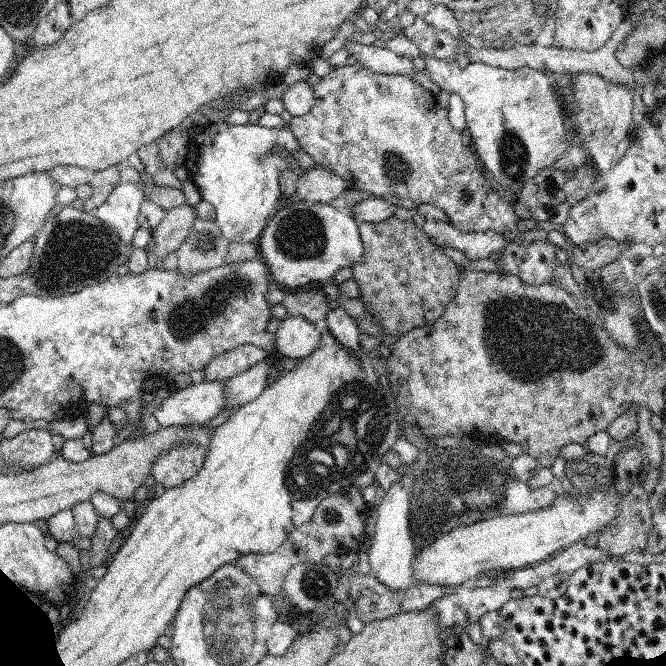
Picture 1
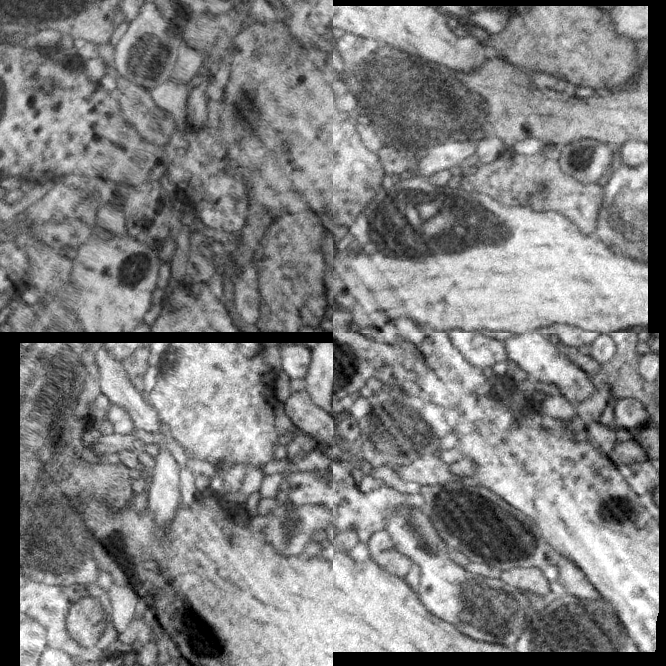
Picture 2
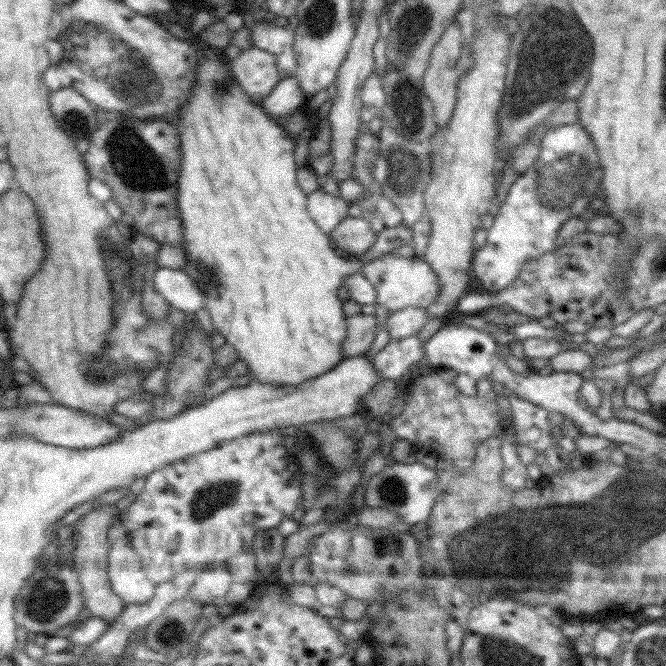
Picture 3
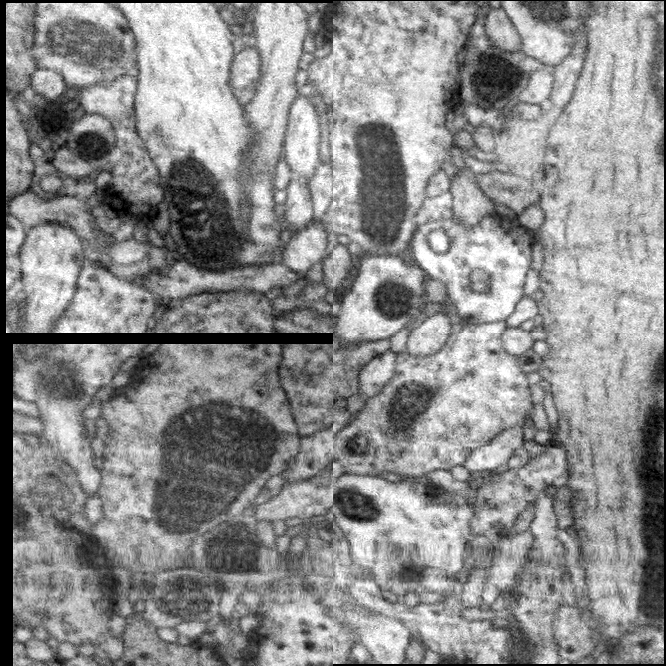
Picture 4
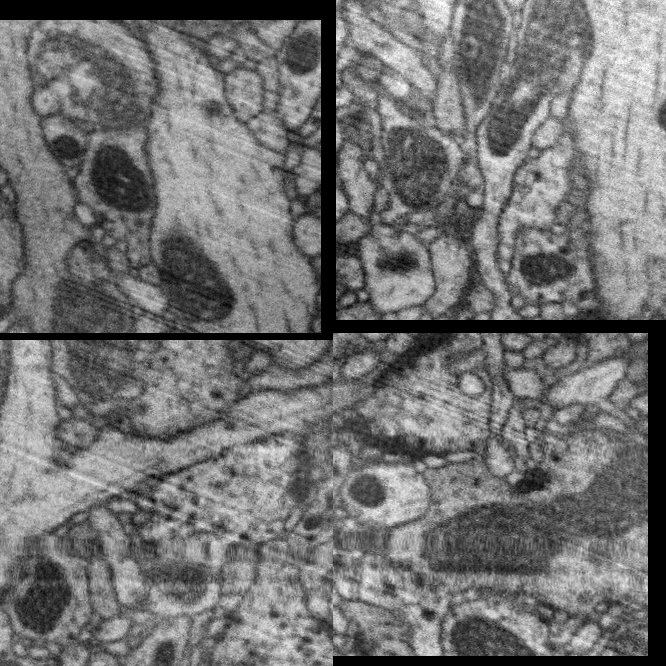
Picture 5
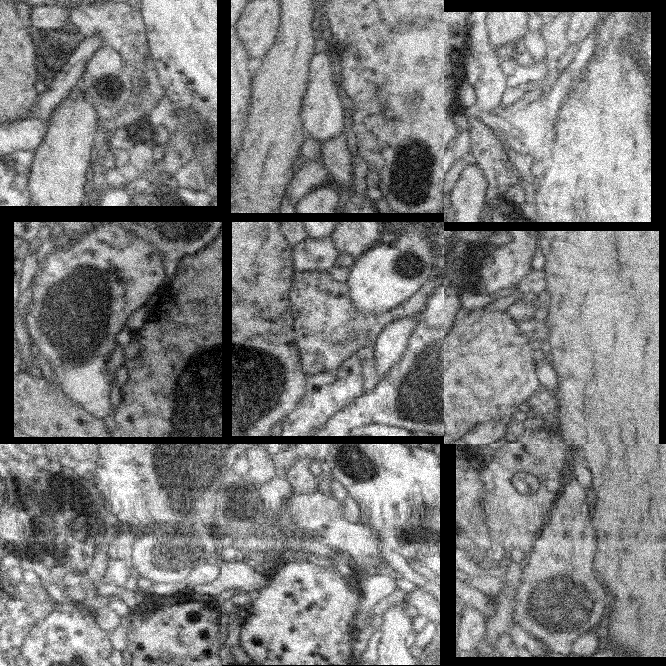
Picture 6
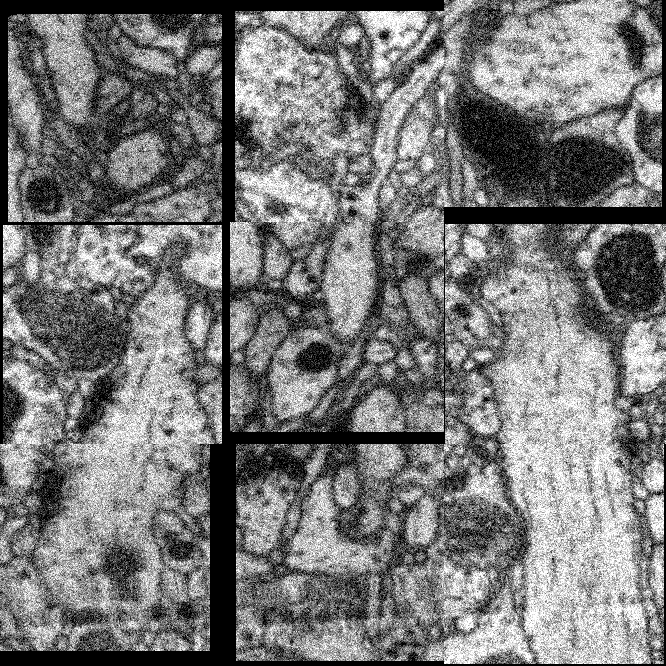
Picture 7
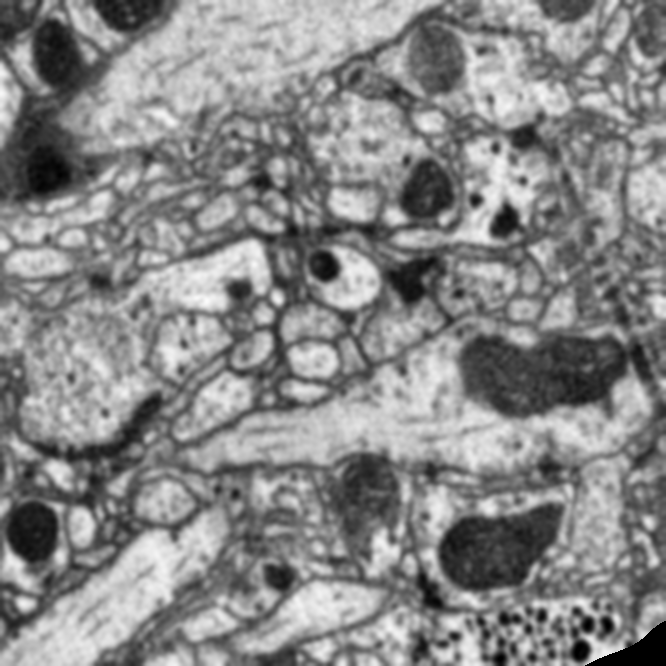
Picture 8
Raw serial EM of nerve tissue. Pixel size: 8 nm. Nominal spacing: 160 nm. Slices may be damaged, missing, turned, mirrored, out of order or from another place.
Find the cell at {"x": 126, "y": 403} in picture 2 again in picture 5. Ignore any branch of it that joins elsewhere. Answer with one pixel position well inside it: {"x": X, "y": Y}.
{"x": 554, "y": 43}

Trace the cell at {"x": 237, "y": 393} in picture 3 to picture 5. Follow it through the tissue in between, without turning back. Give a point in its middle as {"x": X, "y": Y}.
{"x": 28, "y": 484}

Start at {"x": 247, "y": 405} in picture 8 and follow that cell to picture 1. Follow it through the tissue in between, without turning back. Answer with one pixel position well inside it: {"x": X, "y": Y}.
{"x": 198, "y": 405}

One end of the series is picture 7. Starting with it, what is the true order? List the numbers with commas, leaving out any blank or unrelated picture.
7, 8, 6, 4, 1, 2, 5, 3

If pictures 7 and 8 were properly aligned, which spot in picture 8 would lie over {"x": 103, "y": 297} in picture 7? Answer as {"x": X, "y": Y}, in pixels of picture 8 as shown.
{"x": 331, "y": 494}

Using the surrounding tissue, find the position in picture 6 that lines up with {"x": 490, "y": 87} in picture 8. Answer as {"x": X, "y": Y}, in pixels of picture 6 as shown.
{"x": 494, "y": 498}

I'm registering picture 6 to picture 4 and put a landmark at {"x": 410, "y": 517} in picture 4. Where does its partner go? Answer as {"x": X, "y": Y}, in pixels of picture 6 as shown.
{"x": 421, "y": 478}

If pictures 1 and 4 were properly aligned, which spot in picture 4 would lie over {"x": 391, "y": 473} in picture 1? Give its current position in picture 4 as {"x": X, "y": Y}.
{"x": 154, "y": 260}

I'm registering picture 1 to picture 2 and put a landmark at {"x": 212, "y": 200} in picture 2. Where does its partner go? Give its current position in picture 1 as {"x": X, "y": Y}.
{"x": 512, "y": 254}

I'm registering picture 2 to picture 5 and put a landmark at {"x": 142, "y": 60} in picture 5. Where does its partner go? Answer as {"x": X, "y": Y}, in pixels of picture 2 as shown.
{"x": 633, "y": 264}

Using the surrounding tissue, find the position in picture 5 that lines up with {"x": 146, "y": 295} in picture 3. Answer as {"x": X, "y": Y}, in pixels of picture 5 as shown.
{"x": 136, "y": 316}

